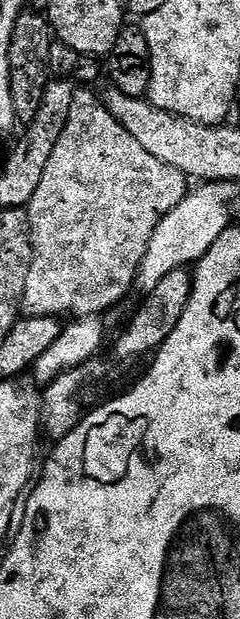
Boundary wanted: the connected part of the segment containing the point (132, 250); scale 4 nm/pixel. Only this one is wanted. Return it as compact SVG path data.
M82 87L75 92L72 99L71 114L67 119L67 126L64 133L60 135L60 141L53 148L52 157L48 160L48 165L41 176L40 187L32 196L28 206L30 214L30 246L34 248L32 255L32 267L28 271L28 279L24 287L24 299L22 300L22 313L28 317L57 317L59 319L79 319L82 317L98 317L105 309L110 309L113 305L118 305L130 293L130 288L135 288L138 279L138 268L144 259L144 251L164 215L176 207L185 199L188 192L188 179L176 167L168 167L168 163L163 163L161 159L156 159L156 155L144 151L128 131L117 121L107 110L105 104L94 93L89 93L89 88Z

